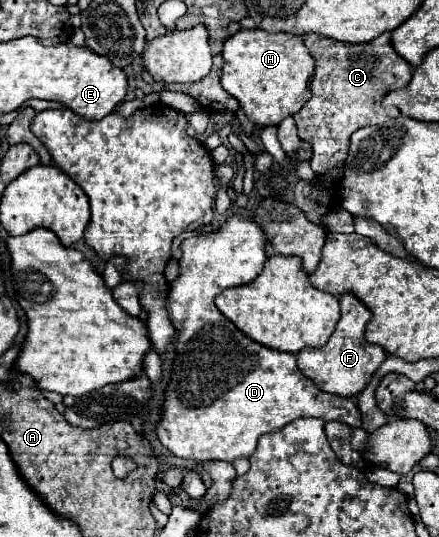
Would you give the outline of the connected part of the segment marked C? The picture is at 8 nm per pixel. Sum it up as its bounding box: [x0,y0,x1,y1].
[295,33,413,175]

